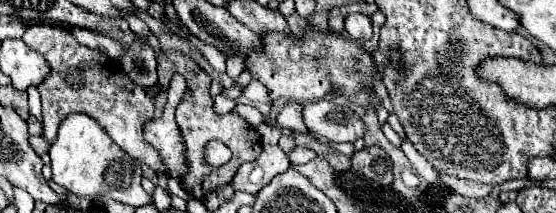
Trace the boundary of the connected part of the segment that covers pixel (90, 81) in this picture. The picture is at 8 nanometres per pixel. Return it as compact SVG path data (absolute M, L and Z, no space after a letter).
M32 22L26 28L22 40L28 48L40 52L52 68L50 76L38 86L42 96L44 138L48 142L56 140L58 126L66 116L84 112L98 120L98 124L112 136L112 140L132 158L148 164L154 172L162 172L166 178L170 176L158 150L146 142L142 134L144 122L150 122L154 116L154 100L142 86L136 86L108 56L76 42L76 38L68 32L66 26L60 26L60 22Z

